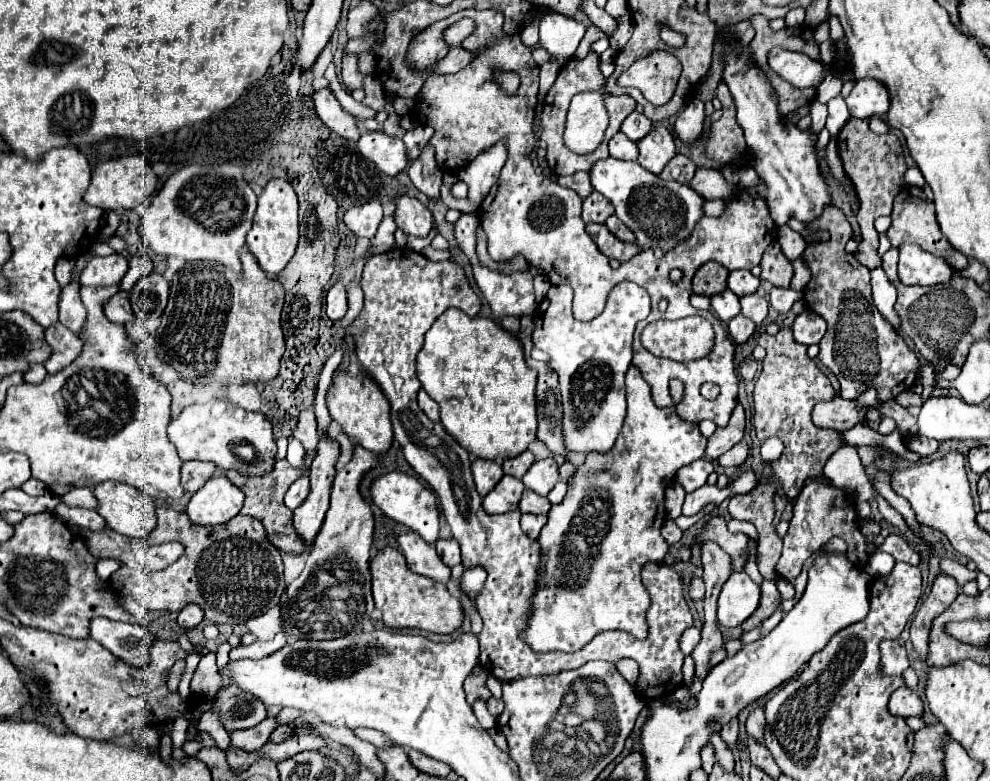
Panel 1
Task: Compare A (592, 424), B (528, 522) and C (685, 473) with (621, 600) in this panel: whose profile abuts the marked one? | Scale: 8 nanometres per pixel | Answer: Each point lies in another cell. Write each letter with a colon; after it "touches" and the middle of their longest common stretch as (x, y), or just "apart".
A: touches (623, 418)
B: touches (542, 527)
C: touches (686, 465)

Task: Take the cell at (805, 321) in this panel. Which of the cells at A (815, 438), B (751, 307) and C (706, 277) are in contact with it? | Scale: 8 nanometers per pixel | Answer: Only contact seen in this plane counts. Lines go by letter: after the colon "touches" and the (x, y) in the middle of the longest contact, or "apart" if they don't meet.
A: touches (795, 340)
B: apart
C: apart

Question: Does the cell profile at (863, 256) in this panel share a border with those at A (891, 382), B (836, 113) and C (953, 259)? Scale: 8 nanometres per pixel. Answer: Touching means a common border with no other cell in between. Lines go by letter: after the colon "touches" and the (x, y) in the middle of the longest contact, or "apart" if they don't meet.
A: touches (865, 266)
B: touches (842, 127)
C: touches (895, 198)

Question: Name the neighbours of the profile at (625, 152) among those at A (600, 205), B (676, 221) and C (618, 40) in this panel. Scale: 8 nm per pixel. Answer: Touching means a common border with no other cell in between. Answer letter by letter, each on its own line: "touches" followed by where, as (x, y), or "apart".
A: apart
B: touches (622, 159)
C: apart

